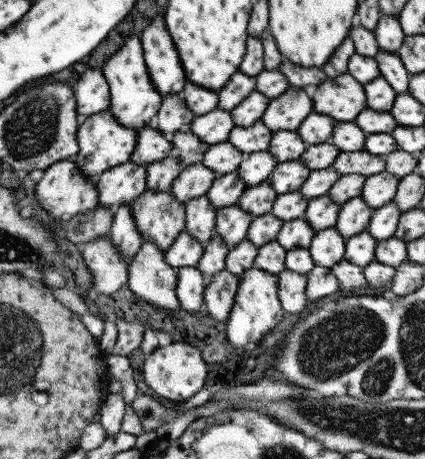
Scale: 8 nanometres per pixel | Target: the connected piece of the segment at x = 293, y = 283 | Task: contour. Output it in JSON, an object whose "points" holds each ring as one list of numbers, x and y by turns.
{"points":[[284,268,276,278,277,298,282,310,287,314,299,314,309,303,305,298,306,276]]}

